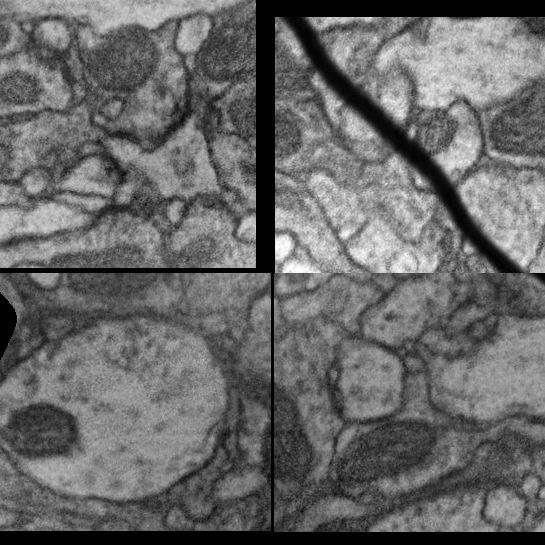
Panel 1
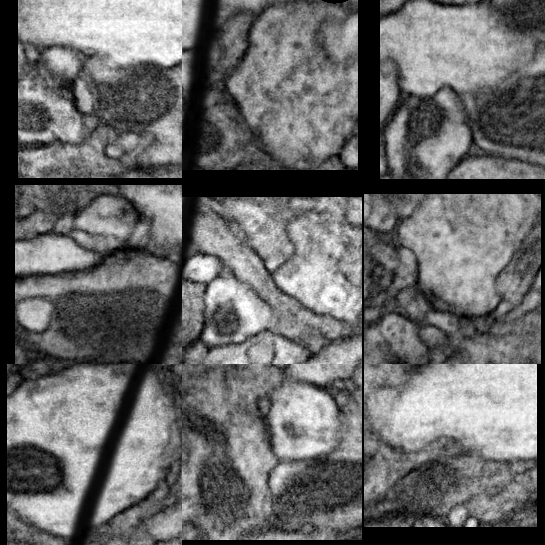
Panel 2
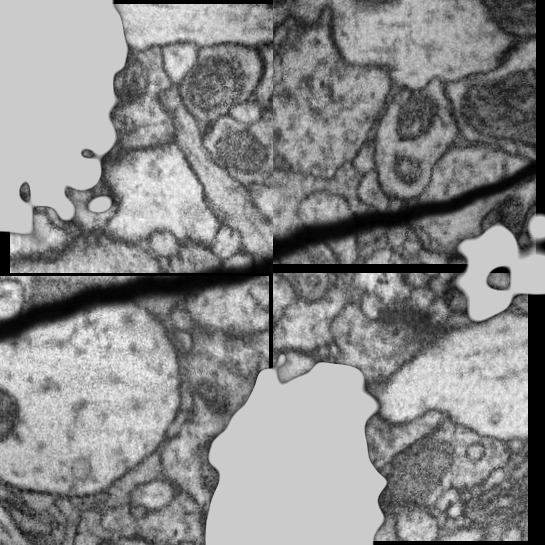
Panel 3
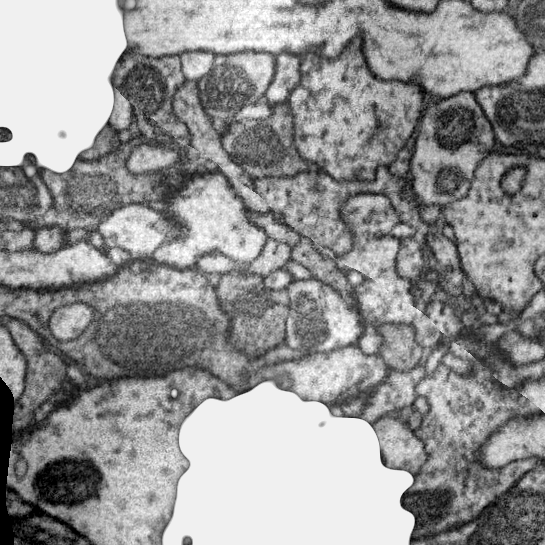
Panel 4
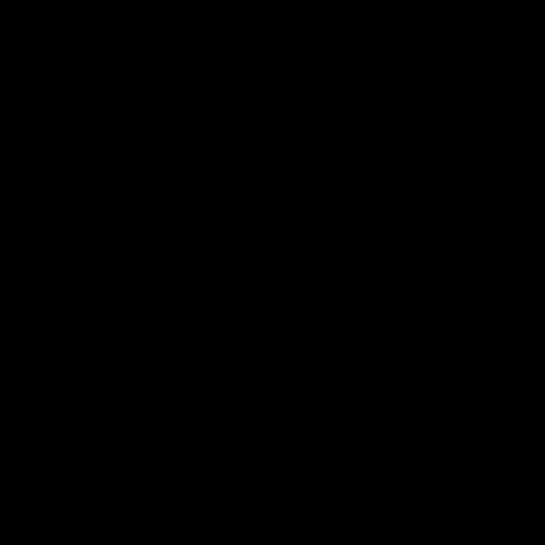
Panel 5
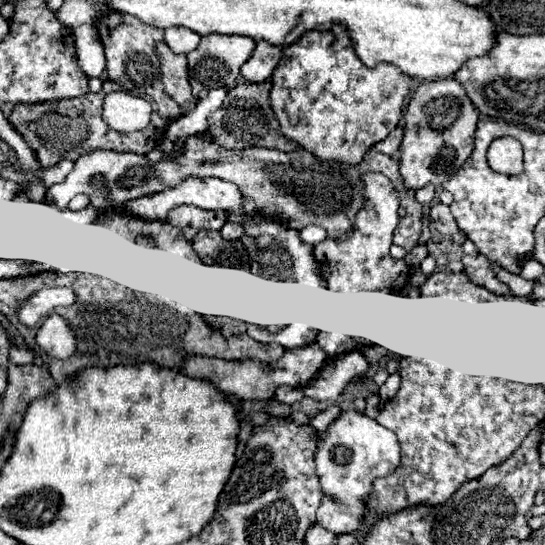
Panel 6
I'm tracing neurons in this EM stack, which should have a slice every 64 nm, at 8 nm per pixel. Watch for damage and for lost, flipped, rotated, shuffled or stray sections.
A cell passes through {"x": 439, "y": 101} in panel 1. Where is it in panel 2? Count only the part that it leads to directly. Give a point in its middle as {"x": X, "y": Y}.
{"x": 431, "y": 45}

